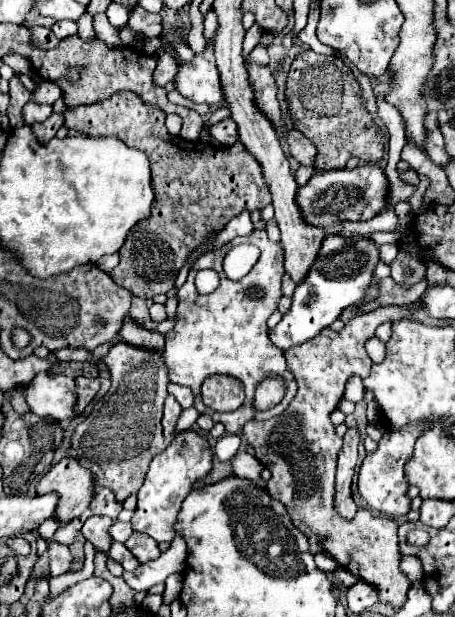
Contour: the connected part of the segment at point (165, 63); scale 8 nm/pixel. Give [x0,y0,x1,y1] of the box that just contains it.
[153,54,177,86]

